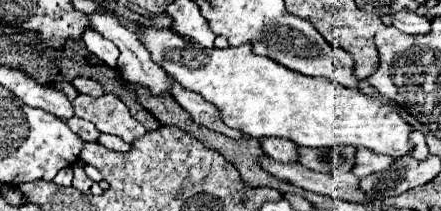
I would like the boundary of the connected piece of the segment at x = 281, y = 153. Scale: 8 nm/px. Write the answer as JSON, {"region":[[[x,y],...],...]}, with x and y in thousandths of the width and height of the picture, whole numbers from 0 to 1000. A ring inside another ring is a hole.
{"region":[[[605,649],[605,659],[587,659],[592,706],[637,763],[637,773],[669,773],[673,763],[673,697],[669,678],[660,678],[655,659],[633,659],[633,649]]]}

